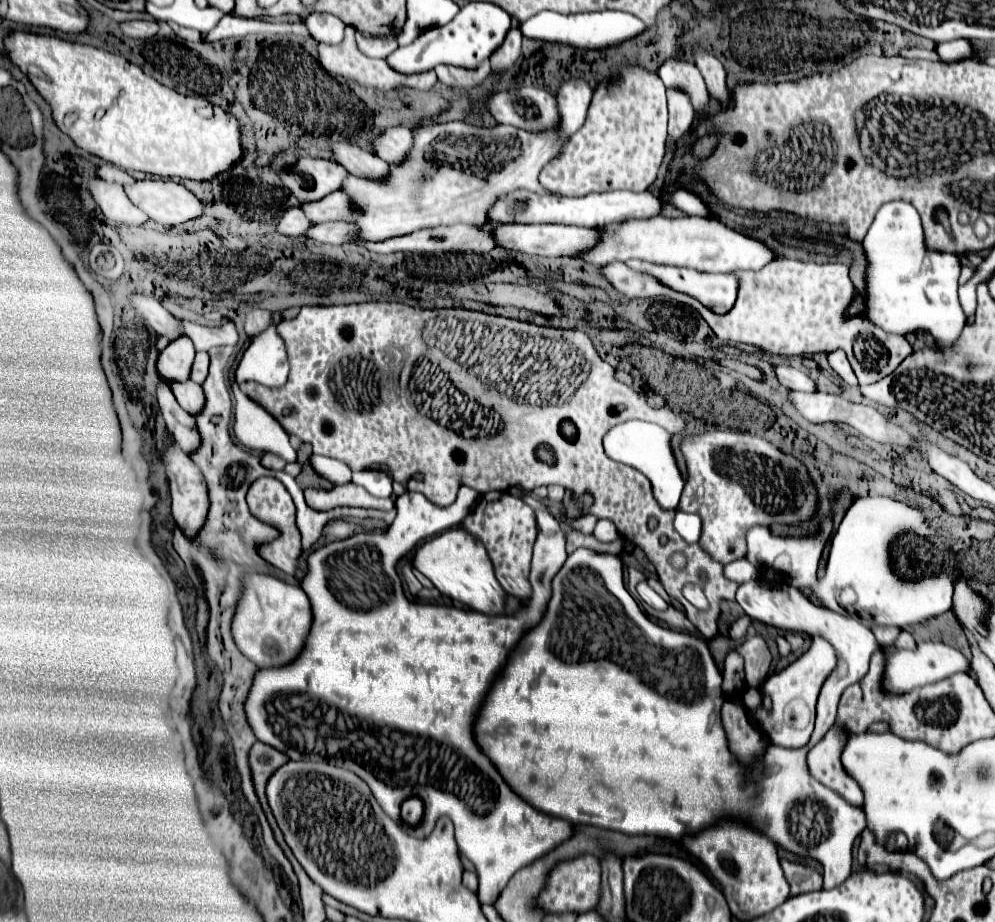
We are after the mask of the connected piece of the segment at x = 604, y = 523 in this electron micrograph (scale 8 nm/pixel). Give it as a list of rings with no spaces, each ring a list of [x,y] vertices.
[[[598,519],[598,521],[596,521],[596,527],[594,527],[594,537],[600,539],[600,541],[614,541],[614,539],[618,539],[620,535],[616,533],[616,527],[612,525],[612,521],[608,521],[608,519]]]

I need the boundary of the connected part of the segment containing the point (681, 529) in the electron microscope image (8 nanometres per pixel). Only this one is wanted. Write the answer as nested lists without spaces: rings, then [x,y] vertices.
[[[678,511],[674,527],[688,543],[697,543],[702,533],[702,519],[700,519],[700,515]]]

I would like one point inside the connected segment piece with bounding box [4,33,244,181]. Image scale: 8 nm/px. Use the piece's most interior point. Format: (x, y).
(125, 117)

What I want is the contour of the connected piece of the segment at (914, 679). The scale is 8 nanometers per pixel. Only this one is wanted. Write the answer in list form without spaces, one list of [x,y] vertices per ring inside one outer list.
[[[932,643],[932,645],[920,645],[916,651],[896,651],[888,657],[886,669],[884,669],[884,689],[890,693],[904,693],[914,687],[940,681],[944,677],[950,677],[954,673],[966,673],[968,671],[968,659],[954,647],[948,647],[946,643]]]

